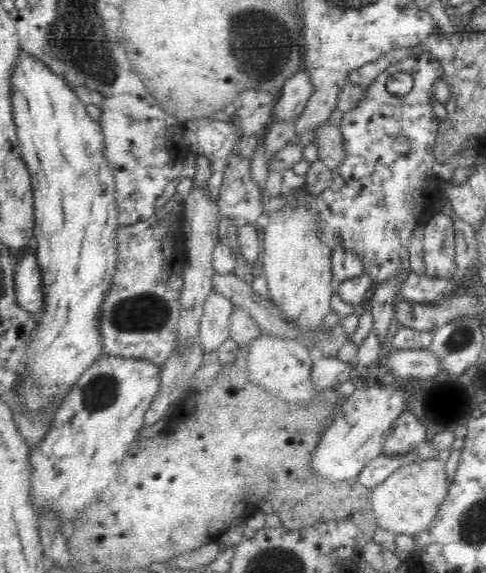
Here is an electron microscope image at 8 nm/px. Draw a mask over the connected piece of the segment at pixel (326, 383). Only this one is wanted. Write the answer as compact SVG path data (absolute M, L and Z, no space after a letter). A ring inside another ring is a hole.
M316 355L311 380L320 389L336 388L352 376L350 363L342 362L335 356Z

